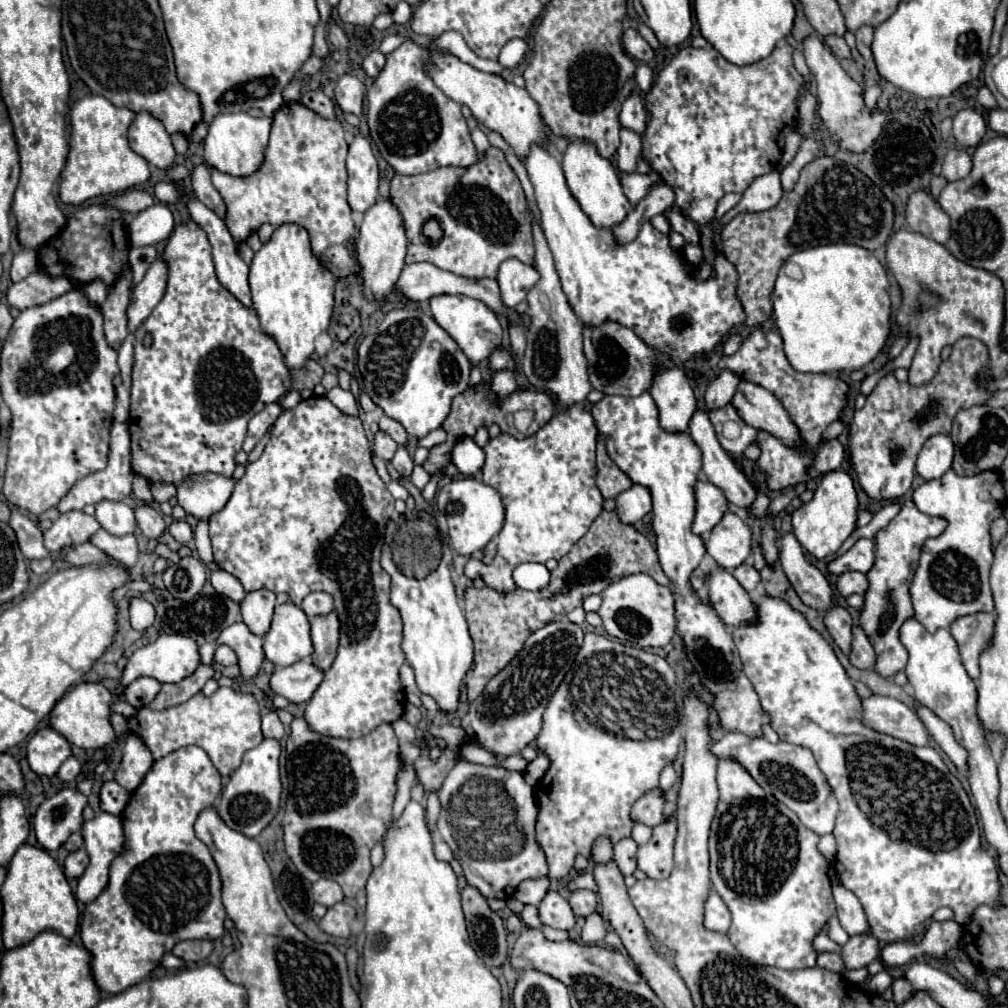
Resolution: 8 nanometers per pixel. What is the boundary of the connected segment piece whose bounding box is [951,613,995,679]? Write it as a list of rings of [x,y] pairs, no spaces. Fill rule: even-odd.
[[[973,613],[957,617],[951,623],[951,635],[959,645],[963,665],[971,679],[979,677],[979,655],[993,635],[993,619],[993,613]]]

